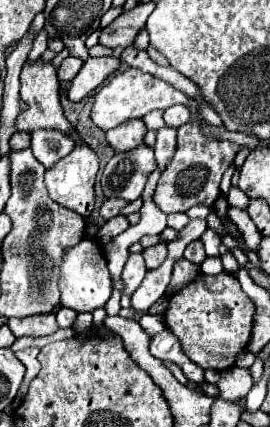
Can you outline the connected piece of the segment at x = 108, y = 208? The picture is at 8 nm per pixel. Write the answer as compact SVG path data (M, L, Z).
M107 199L107 201L101 205L99 215L101 215L105 221L109 221L111 217L119 215L119 211L121 211L125 205L127 205L127 201L123 203L123 199Z

